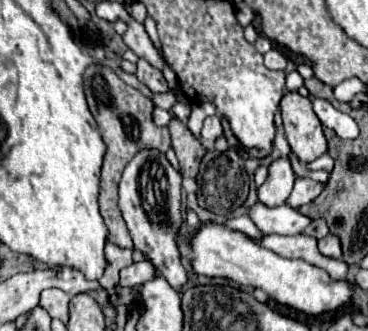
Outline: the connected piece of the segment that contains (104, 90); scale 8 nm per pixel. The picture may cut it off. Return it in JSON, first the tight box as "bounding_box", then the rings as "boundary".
{"bounding_box":[84,65,170,249],"boundary":[[[90,65],[84,73],[84,91],[86,91],[90,111],[98,123],[100,135],[108,147],[108,151],[104,155],[102,177],[100,177],[100,195],[98,195],[100,213],[108,227],[108,239],[118,247],[132,249],[132,239],[130,239],[128,227],[118,209],[118,181],[120,181],[124,167],[128,165],[132,155],[136,155],[136,151],[140,151],[144,147],[156,147],[158,151],[170,149],[170,133],[168,133],[168,127],[154,125],[154,121],[152,121],[154,103],[146,95],[142,95],[138,89],[126,85],[108,67]]]}

